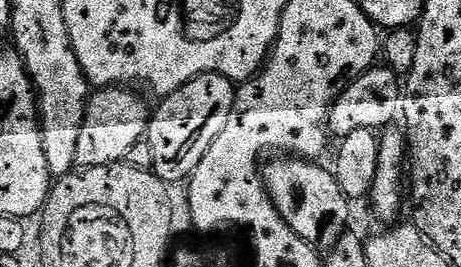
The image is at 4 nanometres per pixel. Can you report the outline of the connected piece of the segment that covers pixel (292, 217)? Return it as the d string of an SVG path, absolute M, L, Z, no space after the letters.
M281 155L270 161L273 162L270 165L266 164L263 169L265 188L269 190L273 206L277 208L287 227L291 227L291 231L295 231L299 239L303 239L318 251L333 249L335 243L339 243L339 239L346 236L348 229L345 228L349 225L349 208L351 208L351 202L343 195L336 176L330 170L328 173L323 166L317 165L321 163L314 163L312 160L302 159L296 155Z

